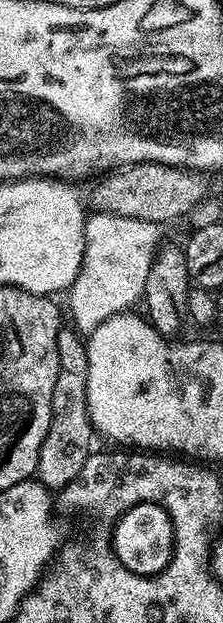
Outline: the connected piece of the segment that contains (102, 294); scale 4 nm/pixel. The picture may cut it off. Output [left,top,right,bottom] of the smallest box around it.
[67,212,154,331]

